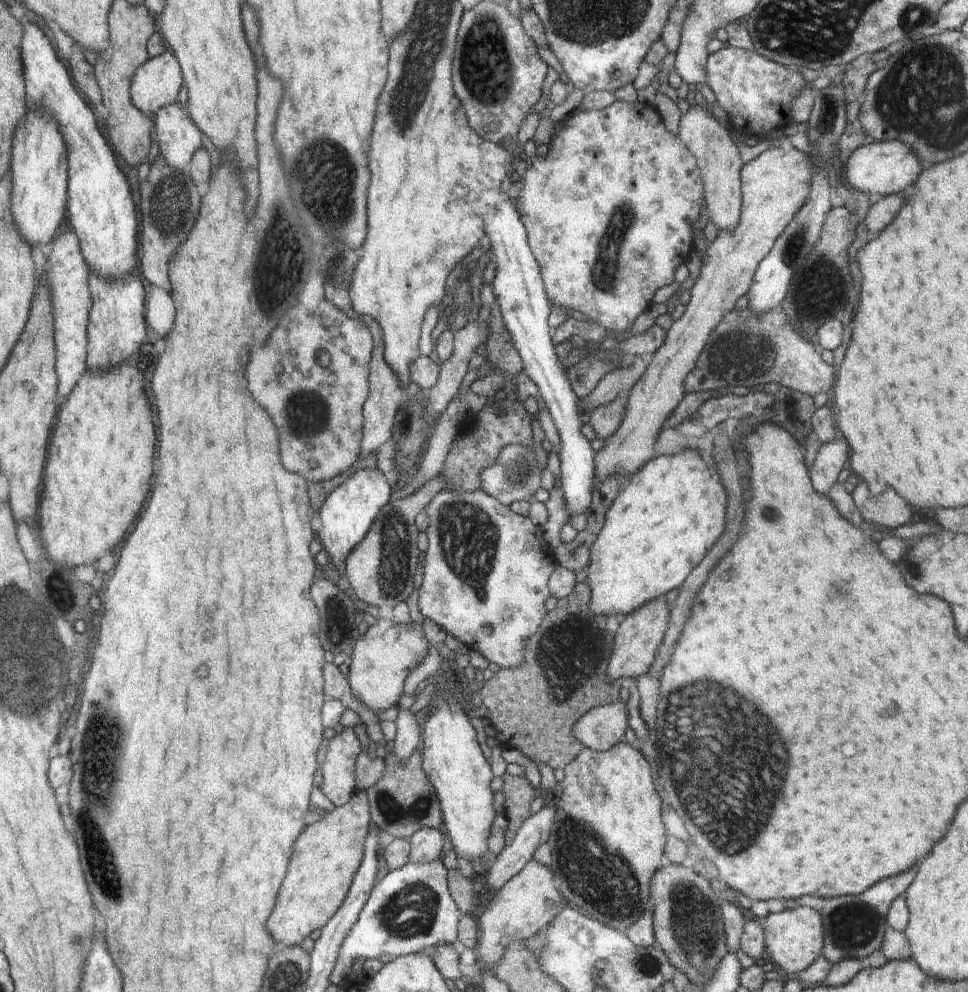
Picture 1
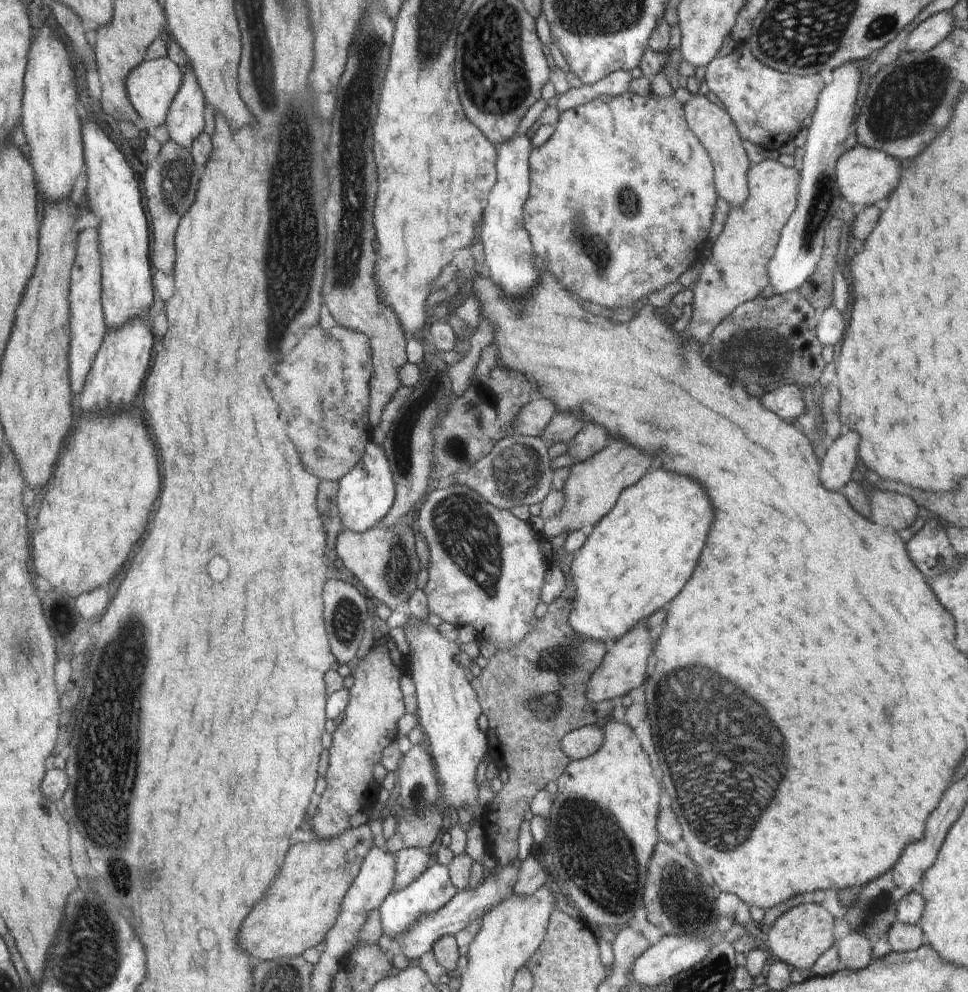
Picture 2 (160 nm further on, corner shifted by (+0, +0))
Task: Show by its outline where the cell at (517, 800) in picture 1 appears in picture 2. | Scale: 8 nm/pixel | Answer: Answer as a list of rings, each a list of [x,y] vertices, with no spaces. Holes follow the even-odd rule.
[[[568,572],[566,576],[568,578],[565,578],[565,587],[558,598],[548,605],[546,614],[538,619],[533,629],[512,649],[498,649],[488,659],[488,665],[481,670],[479,676],[470,680],[477,691],[482,712],[486,713],[485,727],[486,736],[489,738],[490,760],[498,769],[508,772],[508,782],[478,816],[487,836],[488,854],[502,867],[518,859],[519,826],[524,821],[524,813],[530,809],[530,803],[534,802],[534,798],[538,798],[538,790],[546,790],[546,786],[550,786],[550,782],[560,777],[570,764],[570,757],[565,754],[561,744],[565,734],[574,729],[605,722],[611,718],[610,712],[617,703],[614,699],[591,703],[587,698],[588,684],[605,655],[604,643],[583,637],[573,630],[569,614],[573,607],[575,590]]]

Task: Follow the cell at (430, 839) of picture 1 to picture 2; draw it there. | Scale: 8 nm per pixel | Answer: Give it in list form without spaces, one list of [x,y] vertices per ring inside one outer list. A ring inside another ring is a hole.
[[[403,848],[395,855],[395,879],[392,891],[404,890],[426,869],[430,850],[421,848]]]

